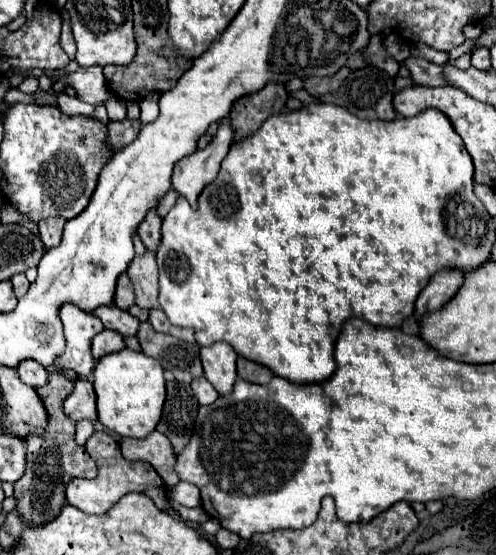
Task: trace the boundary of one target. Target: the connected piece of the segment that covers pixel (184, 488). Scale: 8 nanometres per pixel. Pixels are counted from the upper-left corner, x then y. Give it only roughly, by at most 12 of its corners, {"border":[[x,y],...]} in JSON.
{"border":[[180,482],[172,496],[182,506],[200,506],[200,492],[194,484]]}

